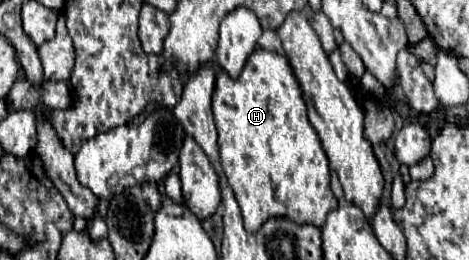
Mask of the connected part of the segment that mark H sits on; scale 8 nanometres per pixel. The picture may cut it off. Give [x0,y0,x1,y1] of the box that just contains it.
[212,49,338,233]

